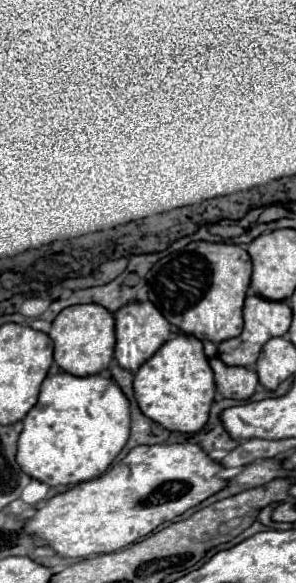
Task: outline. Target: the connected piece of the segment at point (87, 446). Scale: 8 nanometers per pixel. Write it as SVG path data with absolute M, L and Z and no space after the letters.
M66 372L48 376L40 388L38 404L22 420L24 428L18 440L16 460L30 478L40 480L48 486L74 486L92 478L102 476L122 452L130 434L130 402L118 384L100 374L78 378Z

